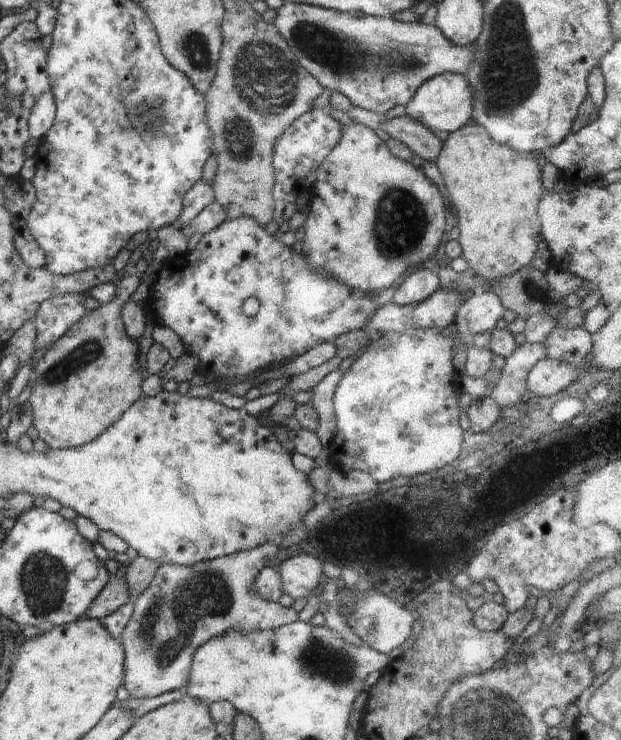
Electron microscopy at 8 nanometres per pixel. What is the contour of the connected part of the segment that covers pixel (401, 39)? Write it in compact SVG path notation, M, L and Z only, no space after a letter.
M285 3L274 16L273 26L292 50L298 64L313 75L323 89L340 92L354 107L382 115L396 106L405 106L420 84L440 74L462 74L474 60L474 43L468 46L452 44L442 30L424 23L402 23L393 18L346 14L316 5Z

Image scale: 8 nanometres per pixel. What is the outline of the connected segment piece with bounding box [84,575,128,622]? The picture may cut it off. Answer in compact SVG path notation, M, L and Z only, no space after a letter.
M111 575L109 582L102 588L100 594L92 600L84 618L101 622L106 616L110 616L127 603L126 580L124 580L124 577L118 578L118 576Z

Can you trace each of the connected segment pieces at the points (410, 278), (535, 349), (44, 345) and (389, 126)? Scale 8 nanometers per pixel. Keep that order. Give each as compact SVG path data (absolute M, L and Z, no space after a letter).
M419 269L405 276L392 296L392 303L398 306L416 306L439 290L439 279L428 269Z
M527 341L522 346L518 345L508 356L502 376L491 396L500 409L516 404L524 396L524 392L529 390L527 376L530 370L545 357L547 357L546 346L543 343L532 344Z
M62 294L44 300L36 317L32 321L36 325L37 356L55 344L82 316L88 314L84 302L88 294Z
M410 116L380 120L379 126L390 135L390 138L402 142L413 154L424 158L424 162L436 164L438 154L444 148L444 141L441 141L430 128L426 128Z

